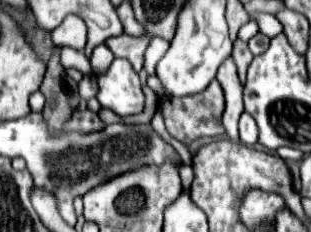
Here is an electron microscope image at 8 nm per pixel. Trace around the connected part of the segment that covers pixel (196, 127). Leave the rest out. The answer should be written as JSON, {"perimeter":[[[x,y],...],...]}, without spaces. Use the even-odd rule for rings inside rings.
{"perimeter":[[[213,80],[205,88],[205,92],[199,92],[197,96],[175,98],[175,96],[163,94],[163,98],[159,100],[159,112],[163,114],[167,132],[183,144],[189,144],[189,142],[193,142],[195,138],[201,138],[201,136],[223,136],[225,134],[225,128],[221,124],[223,110],[225,110],[225,96],[223,96],[217,80]]]}

